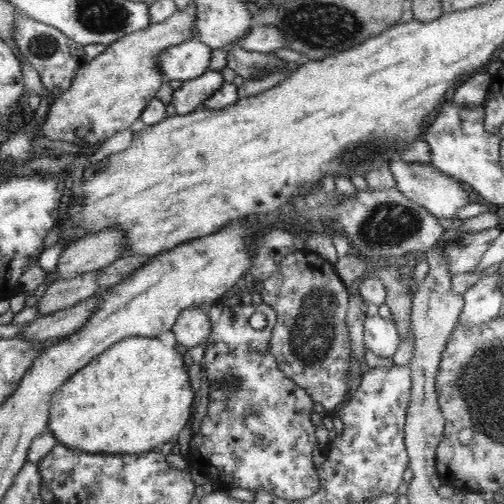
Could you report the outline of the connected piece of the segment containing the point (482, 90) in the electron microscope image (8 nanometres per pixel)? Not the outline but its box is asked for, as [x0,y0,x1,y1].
[450,73,492,107]

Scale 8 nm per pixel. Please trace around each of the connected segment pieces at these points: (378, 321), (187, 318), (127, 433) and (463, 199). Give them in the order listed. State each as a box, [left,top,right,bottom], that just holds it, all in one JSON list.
[[364,316,401,358],[173,307,211,349],[48,337,196,454],[388,158,470,221]]

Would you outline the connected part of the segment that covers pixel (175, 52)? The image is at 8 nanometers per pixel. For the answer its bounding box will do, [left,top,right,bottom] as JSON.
[157,39,211,81]

